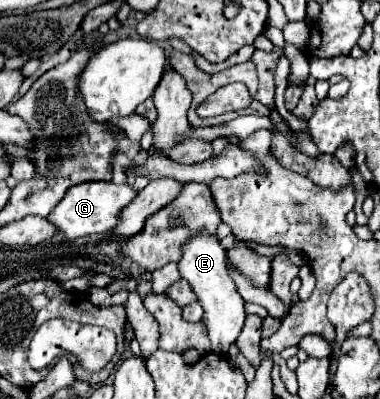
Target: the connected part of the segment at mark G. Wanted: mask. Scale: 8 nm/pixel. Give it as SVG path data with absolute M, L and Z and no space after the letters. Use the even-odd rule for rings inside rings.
M91 180L91 182L75 184L73 188L69 188L65 198L53 208L53 212L49 212L47 218L69 240L89 236L89 234L105 234L107 230L111 230L117 224L119 210L123 206L127 206L135 196L137 196L137 192L129 184L119 186L119 184L113 184L113 182Z

